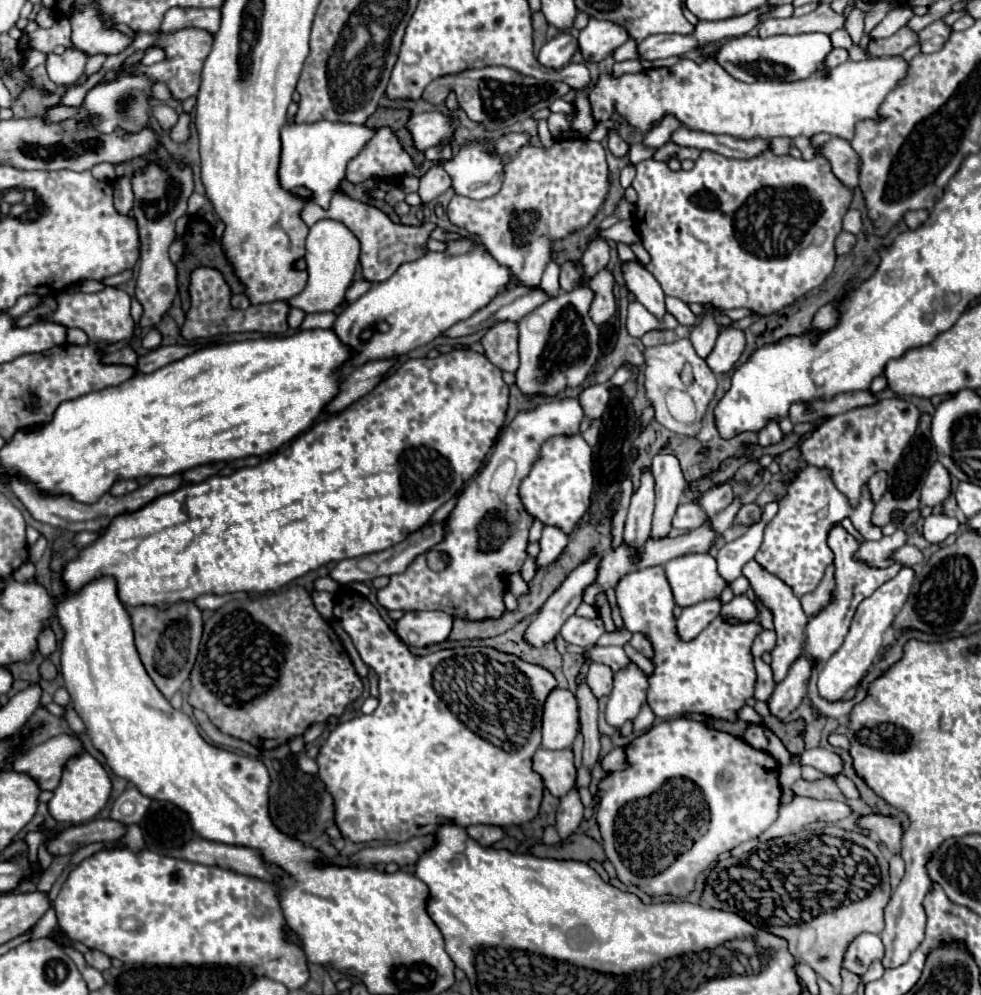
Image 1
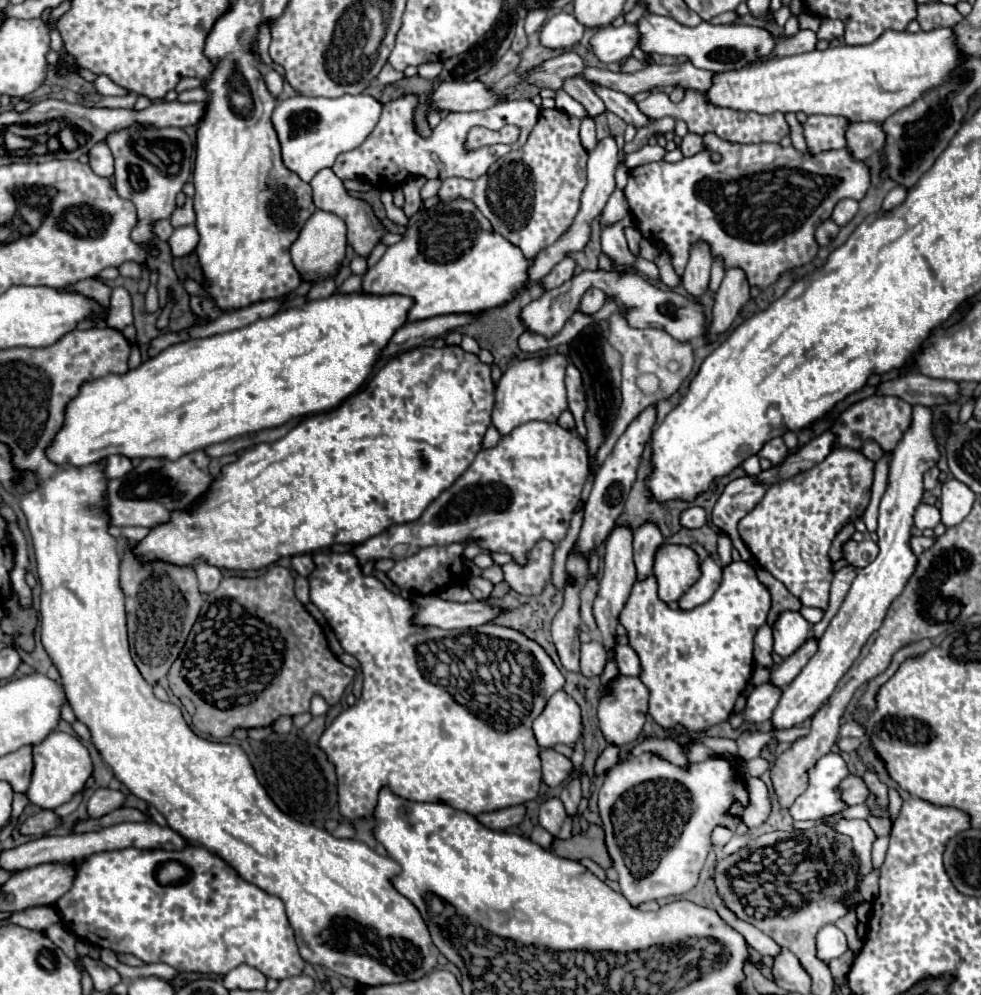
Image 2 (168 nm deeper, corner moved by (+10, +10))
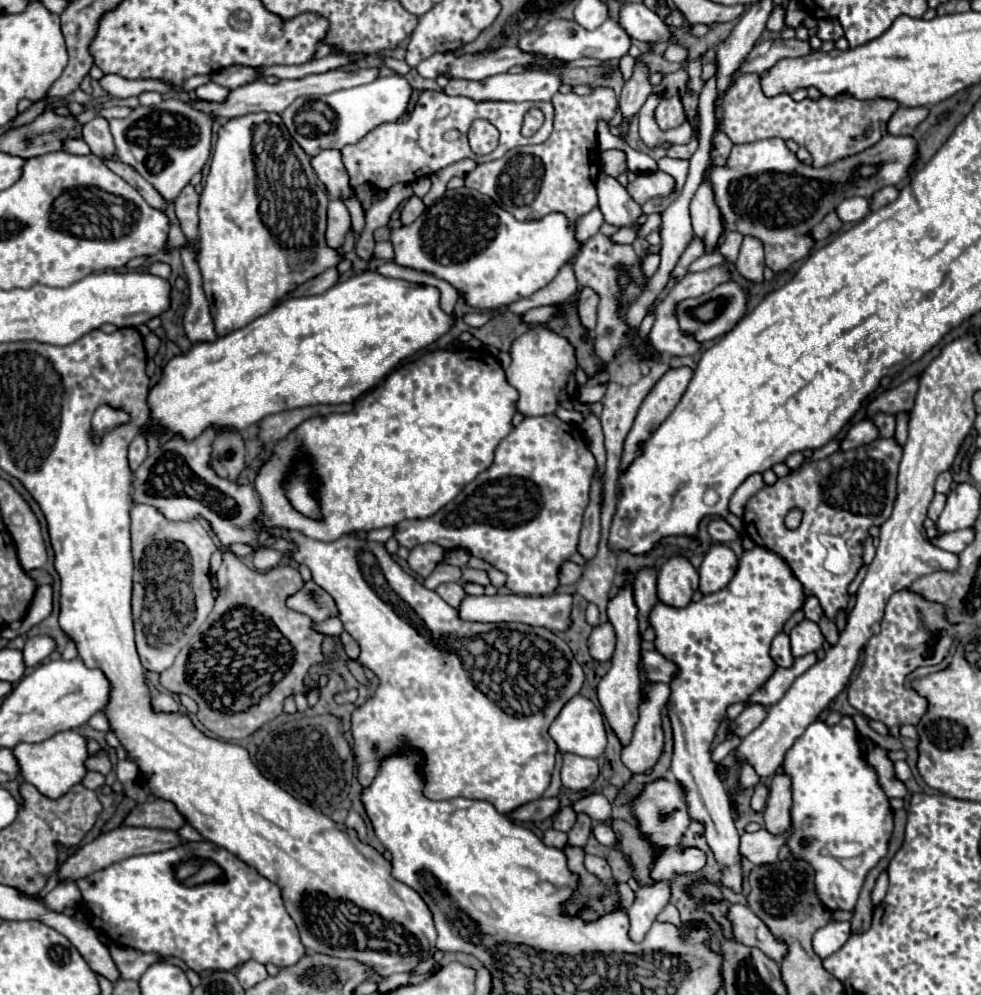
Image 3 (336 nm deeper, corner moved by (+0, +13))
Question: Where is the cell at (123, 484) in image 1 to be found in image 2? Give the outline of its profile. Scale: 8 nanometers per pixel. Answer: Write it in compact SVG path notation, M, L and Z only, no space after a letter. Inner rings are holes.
M112 454L106 464L106 476L108 478L122 478L122 474L132 470L132 460L122 454Z

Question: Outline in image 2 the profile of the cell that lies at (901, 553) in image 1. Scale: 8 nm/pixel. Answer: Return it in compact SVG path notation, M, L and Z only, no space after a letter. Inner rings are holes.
M914 536L912 540L910 540L910 546L912 546L912 550L914 550L914 554L922 554L924 550L928 550L932 544L936 542L936 538L926 538L926 536Z

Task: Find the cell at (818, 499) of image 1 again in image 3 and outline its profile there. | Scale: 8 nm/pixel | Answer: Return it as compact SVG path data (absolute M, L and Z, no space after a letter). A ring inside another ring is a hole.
M876 439L856 451L840 451L822 461L806 463L798 471L780 477L772 487L760 489L746 503L742 517L746 535L756 545L778 553L802 583L804 593L818 597L830 619L836 617L838 609L848 605L848 585L860 569L860 563L851 569L850 552L854 552L854 559L858 552L863 553L863 542L869 536L870 527L880 527L892 513L900 457L902 449L894 439ZM790 509L802 511L802 523L796 529L784 525ZM820 543L827 550L825 561Z

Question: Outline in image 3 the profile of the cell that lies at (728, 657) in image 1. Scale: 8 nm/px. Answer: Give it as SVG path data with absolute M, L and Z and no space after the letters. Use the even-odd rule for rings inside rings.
M754 547L752 551L744 551L744 555L738 561L738 569L734 577L718 593L704 595L698 603L690 603L686 607L672 607L658 599L656 607L652 607L652 615L648 615L648 623L656 633L656 639L654 639L656 651L662 653L666 659L672 659L672 663L676 663L678 667L676 679L672 679L670 683L672 693L666 705L668 717L672 723L672 733L674 733L672 773L686 789L690 817L704 825L706 841L714 851L716 861L722 865L722 877L720 877L722 883L732 891L740 891L740 885L742 885L740 853L738 853L740 835L734 827L726 789L716 775L716 763L710 757L710 745L714 741L714 735L720 723L726 719L726 709L732 703L746 701L758 687L766 683L766 679L776 669L774 661L768 655L770 641L776 633L782 631L782 625L786 623L786 619L804 605L804 599L806 597L804 597L802 585L794 577L786 561L778 557L774 551L768 551L764 547Z

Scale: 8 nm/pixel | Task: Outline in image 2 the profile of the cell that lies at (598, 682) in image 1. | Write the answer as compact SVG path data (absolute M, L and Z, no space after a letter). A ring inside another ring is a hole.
M586 642L582 644L582 652L580 652L580 672L588 678L592 676L600 676L602 670L606 666L606 648L602 646L602 642Z

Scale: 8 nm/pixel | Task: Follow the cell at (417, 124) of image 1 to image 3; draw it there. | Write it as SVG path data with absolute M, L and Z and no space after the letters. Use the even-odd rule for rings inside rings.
M522 71L522 73L500 73L500 75L492 75L492 79L484 79L484 81L470 81L470 79L452 79L444 93L446 95L464 95L476 103L482 101L550 101L552 95L558 91L560 87L560 77L556 73L550 71Z

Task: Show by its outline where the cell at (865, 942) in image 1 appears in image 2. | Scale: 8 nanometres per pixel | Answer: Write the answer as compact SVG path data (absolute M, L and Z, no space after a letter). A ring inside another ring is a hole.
M834 924L820 928L820 932L816 934L816 956L822 962L830 962L832 958L842 956L846 950L848 950L848 942L840 928L836 928Z

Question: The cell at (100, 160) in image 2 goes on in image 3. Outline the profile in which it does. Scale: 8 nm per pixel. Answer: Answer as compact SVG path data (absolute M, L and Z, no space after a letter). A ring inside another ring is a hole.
M96 117L94 121L84 125L84 141L88 143L90 151L100 159L112 159L116 153L108 121L104 117Z

